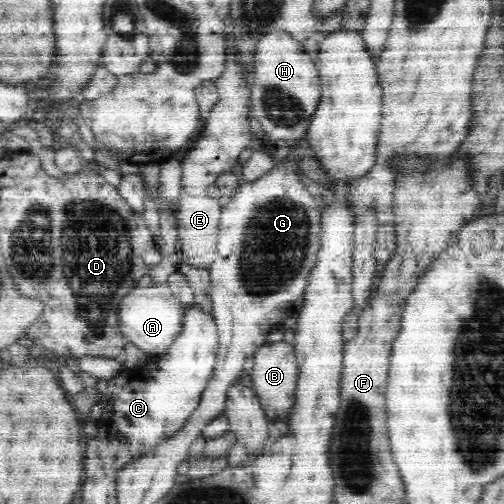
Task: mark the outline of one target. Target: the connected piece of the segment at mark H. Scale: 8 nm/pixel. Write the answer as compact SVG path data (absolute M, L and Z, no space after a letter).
M272 31L257 44L255 61L250 110L265 131L267 142L279 142L284 146L305 137L322 98L321 76L314 58L286 33Z

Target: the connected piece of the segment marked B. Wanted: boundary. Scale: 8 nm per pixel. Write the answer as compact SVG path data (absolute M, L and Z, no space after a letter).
M285 339L279 342L264 342L252 356L254 366L250 375L253 388L270 420L274 416L279 416L281 420L286 421L286 414L292 406L298 376L298 365L294 349L293 343Z

